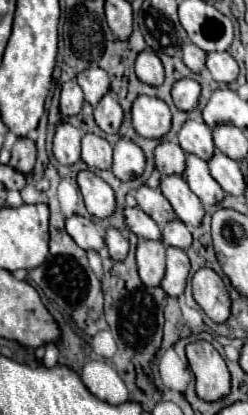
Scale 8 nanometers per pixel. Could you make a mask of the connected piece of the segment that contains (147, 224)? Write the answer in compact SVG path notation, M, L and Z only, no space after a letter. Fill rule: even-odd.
M124 208L124 222L130 232L134 232L138 238L156 238L160 240L160 228L158 224L140 208Z

